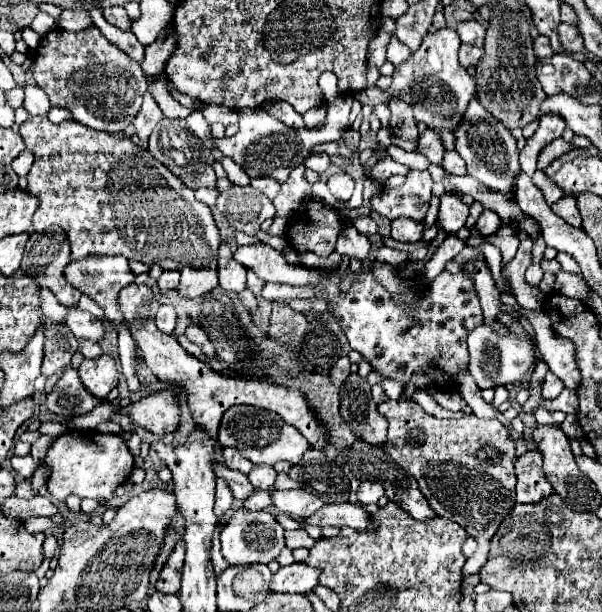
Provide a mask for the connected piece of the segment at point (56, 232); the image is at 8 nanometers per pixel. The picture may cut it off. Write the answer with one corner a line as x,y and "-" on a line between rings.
53,226
51,230
43,230
43,232
31,232
29,242
25,246
25,254
23,254
23,262
21,262
21,270
27,276
33,276
37,280
39,286
49,288
59,304
63,306
75,306
79,302
81,292
77,288
73,288
65,276
63,276
63,268
69,264
71,260
71,250
69,250
69,240
65,238
65,230
61,230
59,226

